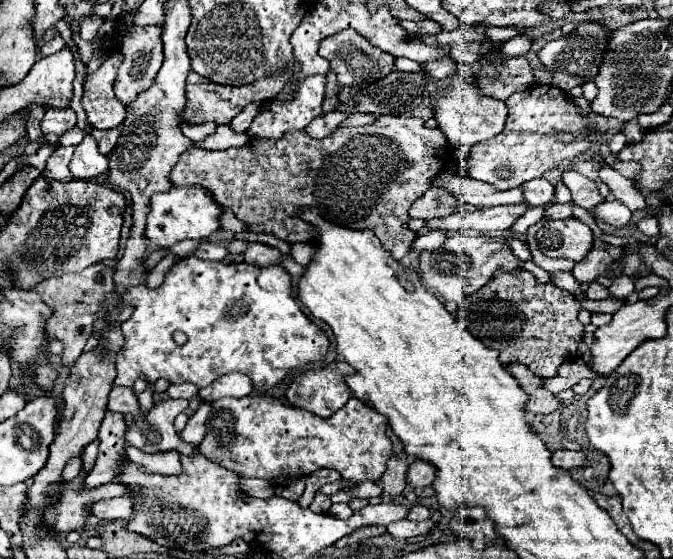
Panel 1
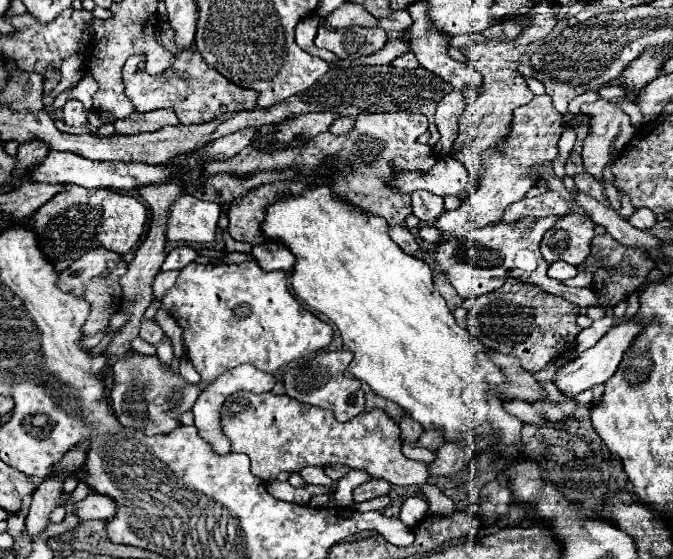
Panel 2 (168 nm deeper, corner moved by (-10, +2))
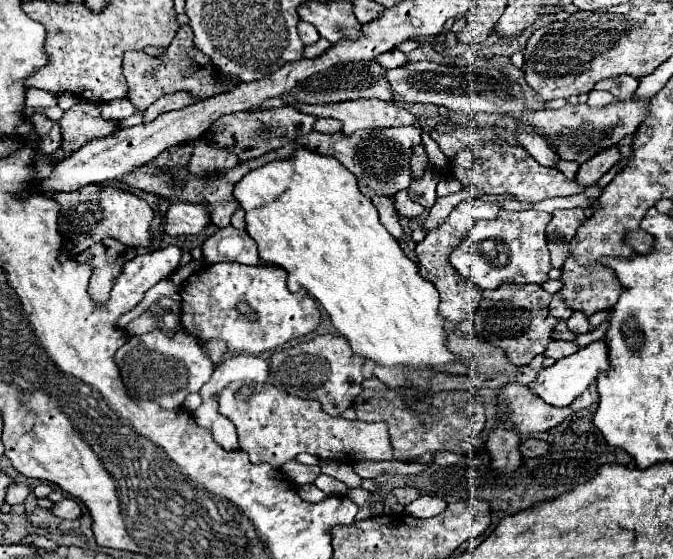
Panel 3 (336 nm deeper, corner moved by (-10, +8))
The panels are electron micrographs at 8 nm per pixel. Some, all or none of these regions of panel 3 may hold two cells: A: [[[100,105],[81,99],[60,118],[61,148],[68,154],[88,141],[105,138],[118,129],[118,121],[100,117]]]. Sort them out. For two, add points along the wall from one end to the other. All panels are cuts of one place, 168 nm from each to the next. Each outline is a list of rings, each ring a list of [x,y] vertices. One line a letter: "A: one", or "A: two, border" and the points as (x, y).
A: one

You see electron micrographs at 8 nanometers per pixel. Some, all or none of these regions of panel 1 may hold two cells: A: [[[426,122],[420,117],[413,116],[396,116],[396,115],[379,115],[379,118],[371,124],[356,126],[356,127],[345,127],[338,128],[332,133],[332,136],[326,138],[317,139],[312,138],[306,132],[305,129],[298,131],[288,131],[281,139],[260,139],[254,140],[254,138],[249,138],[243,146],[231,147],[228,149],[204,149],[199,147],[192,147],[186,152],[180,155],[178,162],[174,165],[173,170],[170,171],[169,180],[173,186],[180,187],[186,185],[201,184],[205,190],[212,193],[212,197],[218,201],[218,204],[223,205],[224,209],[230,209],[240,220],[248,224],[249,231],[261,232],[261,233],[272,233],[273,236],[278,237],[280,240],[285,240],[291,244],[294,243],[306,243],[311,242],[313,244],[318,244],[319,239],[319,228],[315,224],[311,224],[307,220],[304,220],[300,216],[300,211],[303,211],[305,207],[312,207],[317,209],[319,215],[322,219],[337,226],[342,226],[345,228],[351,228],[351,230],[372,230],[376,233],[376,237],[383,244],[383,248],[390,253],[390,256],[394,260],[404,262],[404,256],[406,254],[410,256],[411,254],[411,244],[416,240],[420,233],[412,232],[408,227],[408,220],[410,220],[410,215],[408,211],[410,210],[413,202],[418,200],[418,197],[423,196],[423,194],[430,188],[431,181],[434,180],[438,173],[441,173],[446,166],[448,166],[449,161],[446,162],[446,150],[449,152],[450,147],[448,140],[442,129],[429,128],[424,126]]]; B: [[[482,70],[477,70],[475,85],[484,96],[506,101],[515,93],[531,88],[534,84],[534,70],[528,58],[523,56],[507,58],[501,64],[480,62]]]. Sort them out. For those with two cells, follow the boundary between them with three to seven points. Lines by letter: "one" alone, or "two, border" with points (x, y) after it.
A: one
B: one

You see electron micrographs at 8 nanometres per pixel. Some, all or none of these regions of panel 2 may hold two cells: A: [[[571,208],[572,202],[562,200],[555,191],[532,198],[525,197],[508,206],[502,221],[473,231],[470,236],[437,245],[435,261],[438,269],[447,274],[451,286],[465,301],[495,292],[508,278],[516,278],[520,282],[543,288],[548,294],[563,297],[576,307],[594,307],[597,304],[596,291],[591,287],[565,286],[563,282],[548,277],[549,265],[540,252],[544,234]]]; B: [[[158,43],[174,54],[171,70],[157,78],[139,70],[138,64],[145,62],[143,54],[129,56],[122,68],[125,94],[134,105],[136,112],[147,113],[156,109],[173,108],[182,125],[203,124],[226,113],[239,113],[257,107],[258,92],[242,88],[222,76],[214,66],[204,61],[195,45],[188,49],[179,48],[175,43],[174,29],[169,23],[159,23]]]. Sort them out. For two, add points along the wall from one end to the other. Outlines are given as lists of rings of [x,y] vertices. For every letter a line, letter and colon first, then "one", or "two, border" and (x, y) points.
A: two, border (558, 217), (556, 215), (524, 216), (513, 221), (502, 221)
B: one

